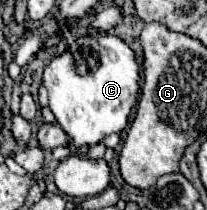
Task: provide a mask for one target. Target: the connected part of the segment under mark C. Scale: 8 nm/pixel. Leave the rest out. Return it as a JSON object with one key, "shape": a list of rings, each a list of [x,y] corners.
{"shape":[[[84,34],[76,42],[68,46],[68,50],[60,56],[56,56],[46,68],[44,68],[44,86],[50,94],[50,110],[54,112],[60,126],[66,130],[66,134],[72,138],[76,146],[88,146],[102,142],[104,136],[112,132],[122,132],[128,124],[128,118],[132,114],[132,108],[138,102],[138,86],[140,74],[138,64],[134,58],[134,52],[130,46],[126,46],[120,38],[110,34]]]}

